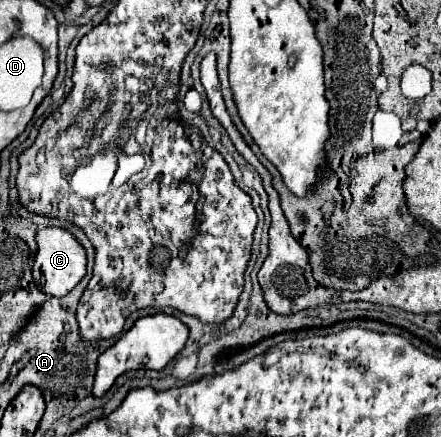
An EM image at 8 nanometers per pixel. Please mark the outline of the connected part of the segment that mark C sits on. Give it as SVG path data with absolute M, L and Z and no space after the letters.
M45 227L37 233L37 257L33 265L33 281L35 285L51 297L65 297L87 273L87 253L83 245L61 227Z

